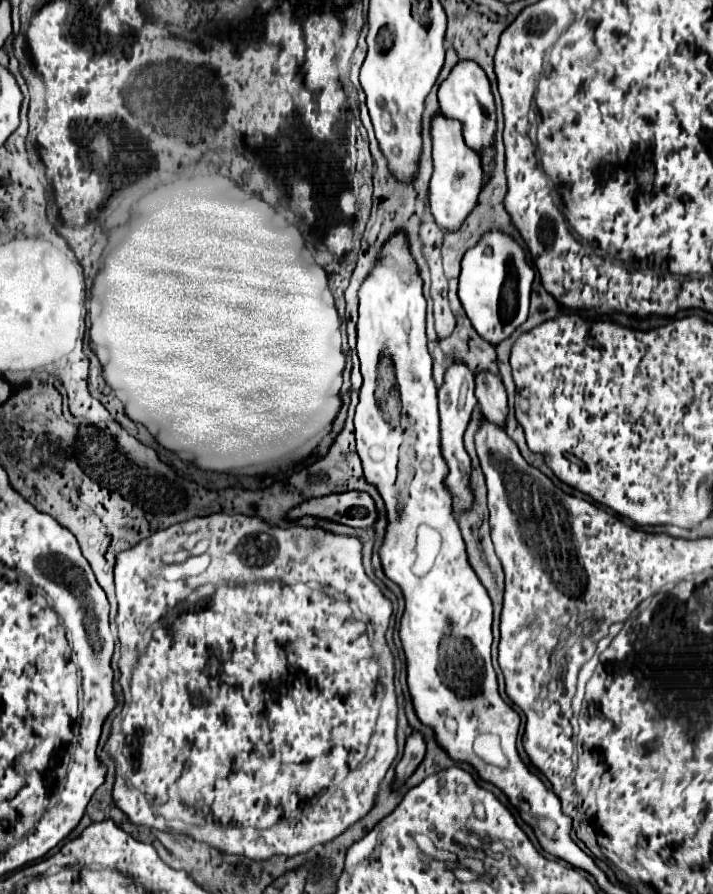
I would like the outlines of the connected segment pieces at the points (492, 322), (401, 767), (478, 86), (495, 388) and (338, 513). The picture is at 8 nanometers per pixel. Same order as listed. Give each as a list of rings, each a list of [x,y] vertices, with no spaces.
[[[489,229],[475,247],[471,247],[461,261],[459,299],[467,311],[475,331],[489,343],[501,343],[529,313],[529,295],[535,271],[525,259],[523,247],[501,229]]]
[[[411,731],[411,735],[407,737],[403,759],[397,765],[397,785],[401,785],[417,769],[417,765],[425,757],[425,753],[427,753],[425,735],[421,731]]]
[[[463,61],[453,67],[451,75],[439,87],[439,105],[443,115],[447,115],[449,119],[457,119],[463,125],[463,137],[469,149],[473,149],[475,153],[483,153],[485,149],[495,145],[495,131],[497,131],[495,99],[491,93],[489,79],[477,63]]]
[[[479,371],[475,375],[475,397],[479,399],[479,407],[483,411],[483,415],[487,415],[487,419],[505,425],[505,417],[507,417],[507,393],[505,393],[505,385],[501,381],[499,373],[491,373],[491,371]]]
[[[347,491],[311,499],[289,513],[289,519],[303,515],[331,519],[349,527],[373,527],[377,523],[377,507],[369,493]]]

